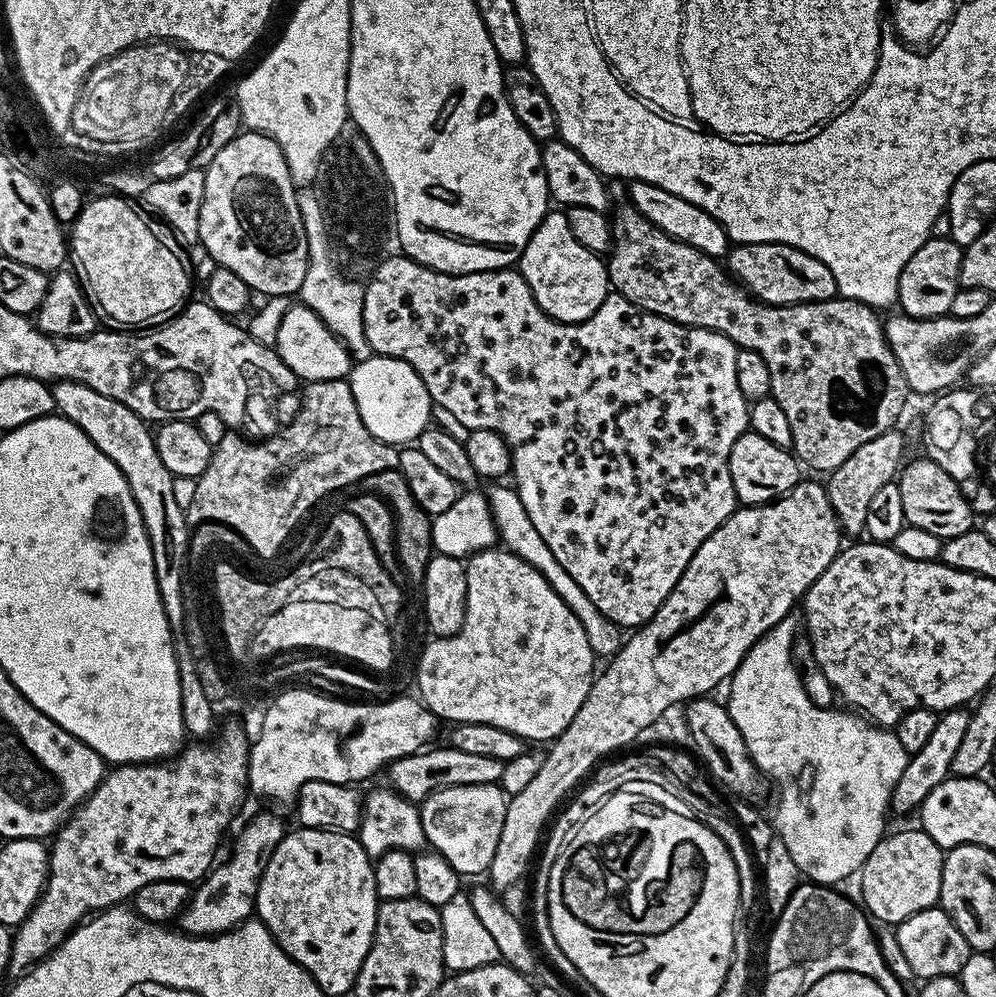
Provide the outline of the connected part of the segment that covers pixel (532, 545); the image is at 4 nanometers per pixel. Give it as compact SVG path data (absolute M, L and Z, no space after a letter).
M498 482L489 485L488 488L486 490L488 503L499 539L503 542L503 545L509 551L514 552L516 556L523 558L527 564L534 566L550 582L550 586L554 587L558 596L566 602L566 606L570 607L571 612L582 622L583 629L588 632L588 641L593 653L613 653L616 646L615 643L612 644L609 638L610 634L607 628L610 628L610 624L608 619L594 606L590 598L587 598L586 592L578 586L578 582L575 582L574 578L571 578L570 574L566 573L566 570L559 565L550 548L546 546L546 542L542 540L542 536L538 534L538 530L535 530L534 524L530 522L529 515L526 514L526 508L522 505L522 500L515 489Z

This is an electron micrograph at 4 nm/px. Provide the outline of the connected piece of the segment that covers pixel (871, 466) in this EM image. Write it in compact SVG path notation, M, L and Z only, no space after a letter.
M895 427L878 434L878 438L870 438L870 442L858 446L858 450L854 450L854 454L850 454L850 458L846 458L846 462L842 462L842 466L838 466L827 477L830 506L838 518L841 529L847 535L849 532L852 538L859 537L856 535L864 532L866 513L875 492L881 486L891 484L897 479L902 461L905 459L904 436L900 431L899 427Z

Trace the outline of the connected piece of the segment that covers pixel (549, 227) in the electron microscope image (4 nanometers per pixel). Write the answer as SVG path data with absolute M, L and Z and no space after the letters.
M549 210L542 222L538 222L530 242L526 242L526 250L520 255L518 271L530 286L538 306L561 324L581 324L591 318L610 291L607 263L574 238L564 210Z

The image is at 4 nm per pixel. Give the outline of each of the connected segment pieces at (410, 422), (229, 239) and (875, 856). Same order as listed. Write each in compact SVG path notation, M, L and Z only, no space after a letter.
M373 354L351 365L347 382L354 394L358 414L362 414L362 422L366 422L366 430L370 430L375 440L408 446L418 441L420 435L429 429L434 416L432 396L422 378L405 360Z
M241 131L239 136L234 137L226 146L222 146L222 150L218 150L214 162L210 162L207 168L203 169L203 174L204 201L200 211L199 243L209 251L219 267L234 270L234 274L238 274L238 278L242 278L242 282L246 282L253 293L261 292L261 297L264 298L272 296L291 297L293 294L299 293L303 278L307 274L306 230L303 229L302 214L299 212L300 196L298 195L298 185L292 181L292 175L286 166L286 158L282 154L278 142L274 142L269 136L262 135L261 132Z
M896 832L885 835L874 846L870 858L858 873L860 896L867 915L884 926L901 924L906 918L927 908L937 907L942 886L944 852L925 832Z

